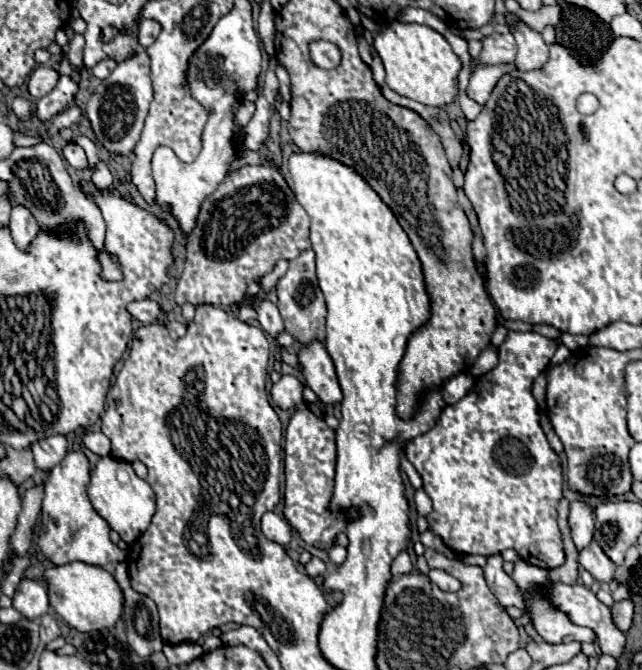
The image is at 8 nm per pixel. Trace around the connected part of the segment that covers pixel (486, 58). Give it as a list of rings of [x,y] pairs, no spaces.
[[[492,33],[480,41],[484,45],[476,65],[494,65],[494,63],[512,63],[516,59],[516,41],[512,35]]]

